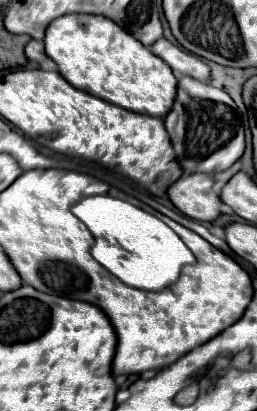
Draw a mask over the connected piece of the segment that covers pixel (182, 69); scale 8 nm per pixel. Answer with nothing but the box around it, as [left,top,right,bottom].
[151,38,209,80]

